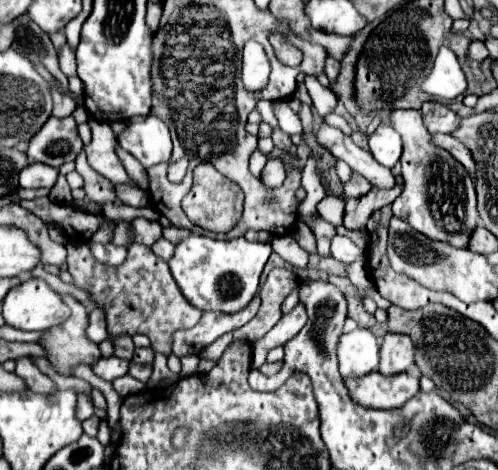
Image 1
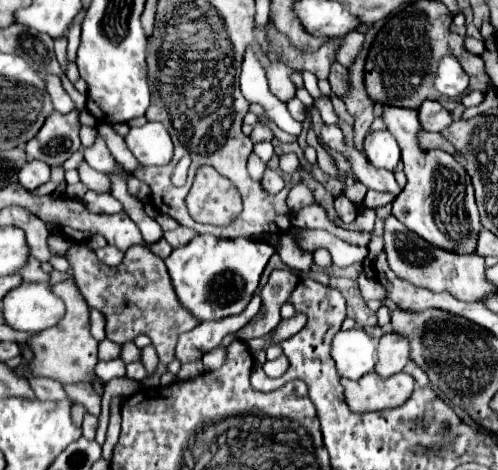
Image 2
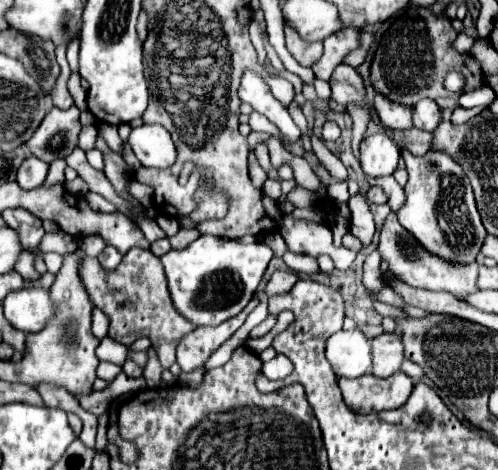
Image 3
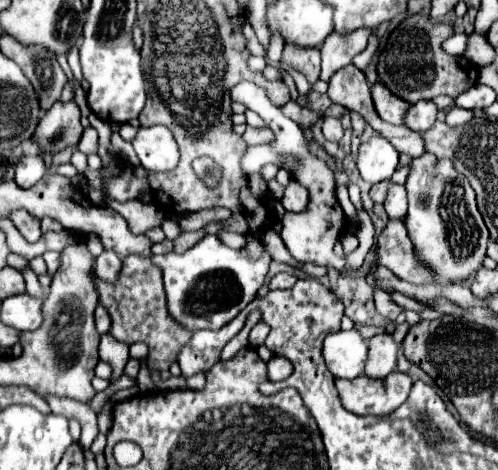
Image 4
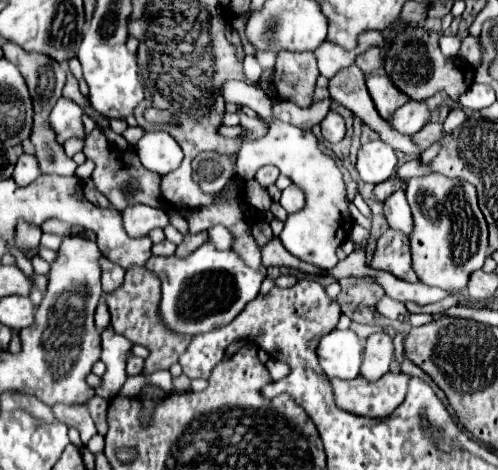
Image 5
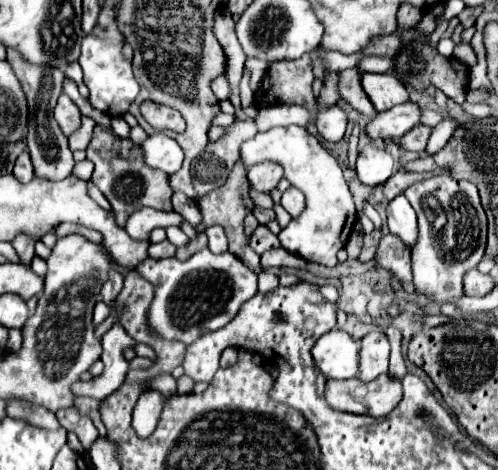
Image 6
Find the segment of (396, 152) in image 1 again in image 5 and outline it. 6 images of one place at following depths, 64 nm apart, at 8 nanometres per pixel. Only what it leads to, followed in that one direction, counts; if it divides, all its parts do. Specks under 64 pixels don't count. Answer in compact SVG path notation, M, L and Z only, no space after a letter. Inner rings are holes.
M372 140L368 144L362 144L356 170L364 182L380 184L394 176L396 162L396 154L388 144L384 144L382 140Z

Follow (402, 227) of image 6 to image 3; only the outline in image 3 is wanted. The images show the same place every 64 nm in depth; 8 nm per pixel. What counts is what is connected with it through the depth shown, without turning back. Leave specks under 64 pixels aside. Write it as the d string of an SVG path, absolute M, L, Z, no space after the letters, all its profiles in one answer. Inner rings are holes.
M392 176L376 178L376 180L374 180L374 178L368 178L368 182L370 182L370 186L380 186L380 188L384 188L384 192L388 194L388 206L390 206L392 212L398 212L398 208L404 206L404 200L406 200L404 190L402 190L402 186L400 186Z

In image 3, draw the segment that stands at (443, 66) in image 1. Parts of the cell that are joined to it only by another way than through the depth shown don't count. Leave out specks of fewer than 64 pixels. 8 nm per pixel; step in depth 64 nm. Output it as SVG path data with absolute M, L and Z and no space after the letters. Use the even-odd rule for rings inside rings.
M448 72L444 84L446 84L446 88L448 88L450 92L460 92L462 86L464 86L464 76L462 76L460 72Z

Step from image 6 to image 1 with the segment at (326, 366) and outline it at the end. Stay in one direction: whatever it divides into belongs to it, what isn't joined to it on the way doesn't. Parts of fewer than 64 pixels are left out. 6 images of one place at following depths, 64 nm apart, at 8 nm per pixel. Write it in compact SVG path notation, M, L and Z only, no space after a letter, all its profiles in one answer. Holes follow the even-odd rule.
M356 328L340 336L336 354L342 378L360 378L378 370L380 342L368 328Z

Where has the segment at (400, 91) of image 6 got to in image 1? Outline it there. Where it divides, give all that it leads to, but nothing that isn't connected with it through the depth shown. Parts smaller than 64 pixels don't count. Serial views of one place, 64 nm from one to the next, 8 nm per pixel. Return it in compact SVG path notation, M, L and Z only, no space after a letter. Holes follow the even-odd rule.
M420 110L390 112L390 124L404 140L404 152L400 158L404 190L394 200L392 214L400 220L406 220L406 224L430 240L448 242L456 248L468 248L468 240L480 218L476 210L474 182L468 170L454 160L450 152L432 144L430 132L422 124Z

